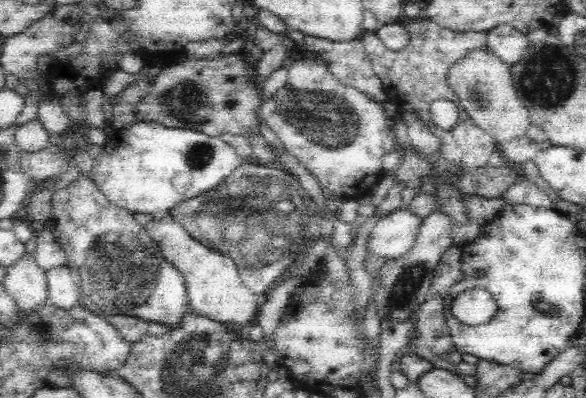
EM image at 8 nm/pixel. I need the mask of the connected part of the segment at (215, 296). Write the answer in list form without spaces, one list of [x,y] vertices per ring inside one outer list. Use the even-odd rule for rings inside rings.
[[[170,215],[149,222],[145,229],[160,247],[160,257],[173,264],[184,277],[189,307],[196,315],[220,324],[232,324],[236,330],[248,330],[259,311],[256,296],[243,283],[235,262],[226,254],[213,251],[192,238]]]

